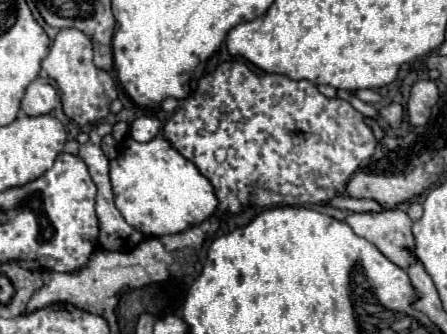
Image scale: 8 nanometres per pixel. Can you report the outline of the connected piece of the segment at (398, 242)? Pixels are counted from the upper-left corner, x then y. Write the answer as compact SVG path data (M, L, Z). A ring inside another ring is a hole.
M384 210L380 214L352 214L346 218L350 228L372 242L390 262L408 268L414 262L412 222L402 210Z

